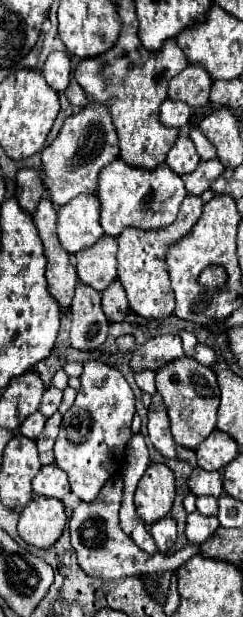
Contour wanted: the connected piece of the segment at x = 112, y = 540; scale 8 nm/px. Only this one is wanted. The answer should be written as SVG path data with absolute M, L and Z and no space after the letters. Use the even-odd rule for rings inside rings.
M113 477L99 491L95 501L79 503L69 521L71 545L77 551L79 565L83 571L97 579L125 579L129 575L145 575L145 573L161 573L163 571L163 555L147 555L143 549L135 545L135 541L125 535L119 527L119 507L123 497L123 481L121 477Z

